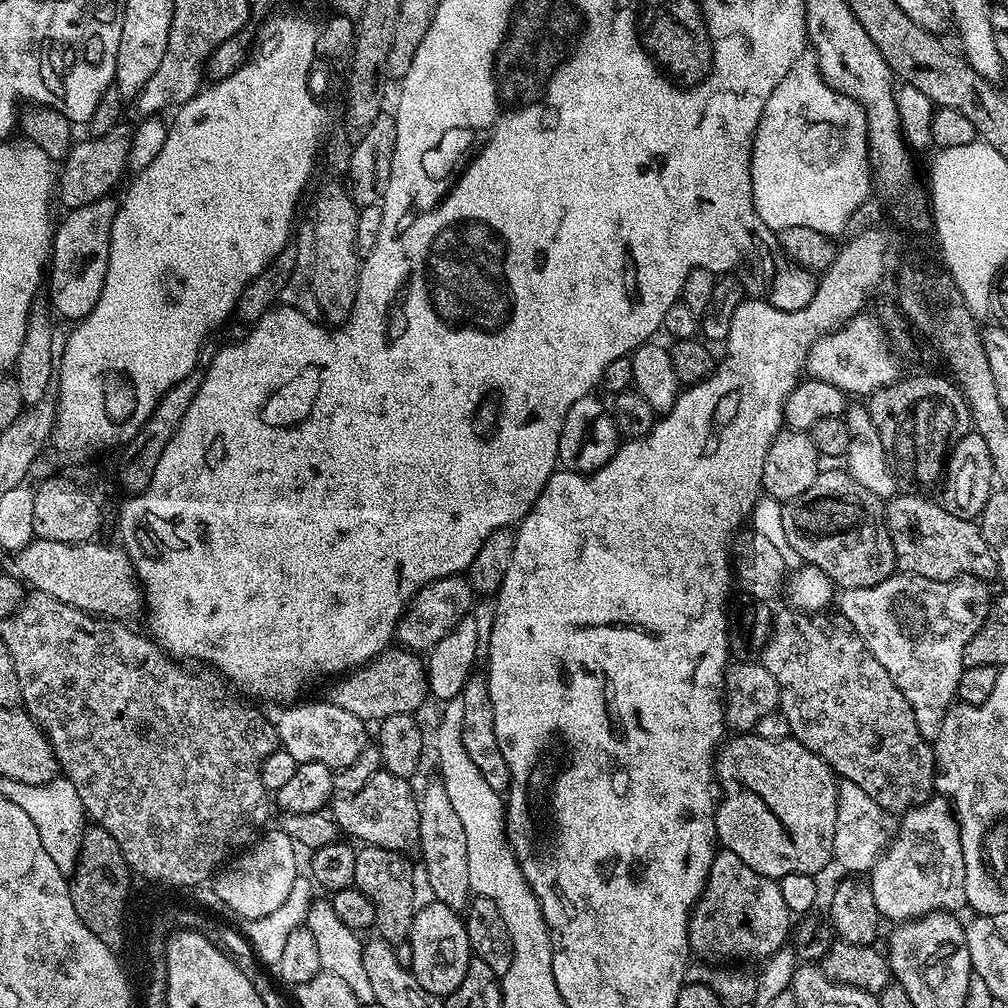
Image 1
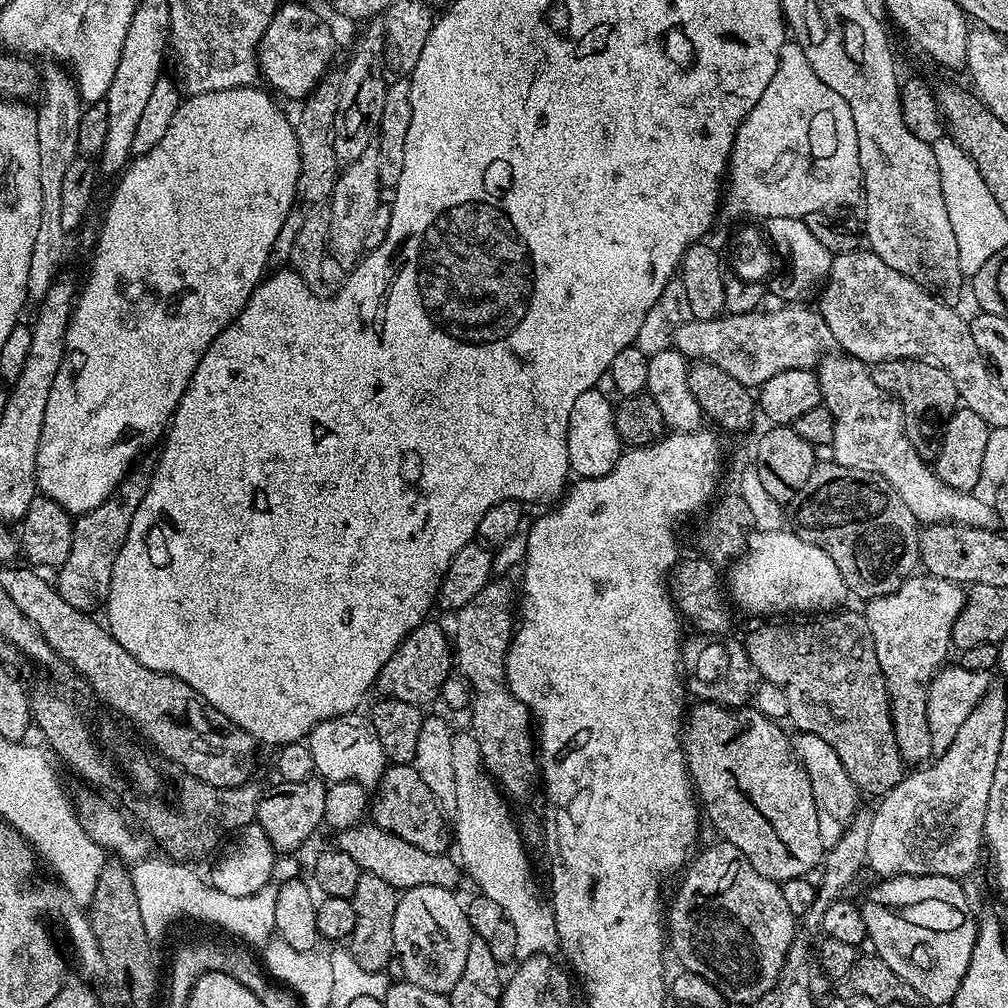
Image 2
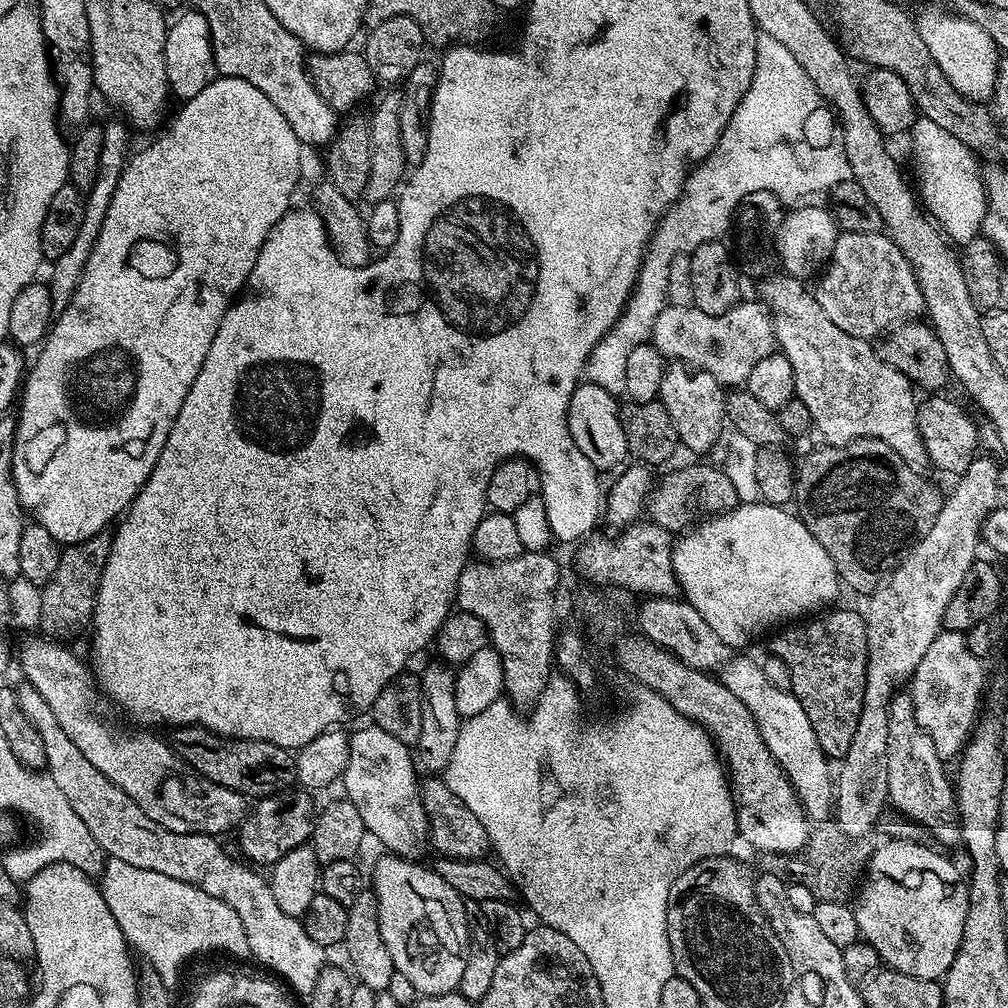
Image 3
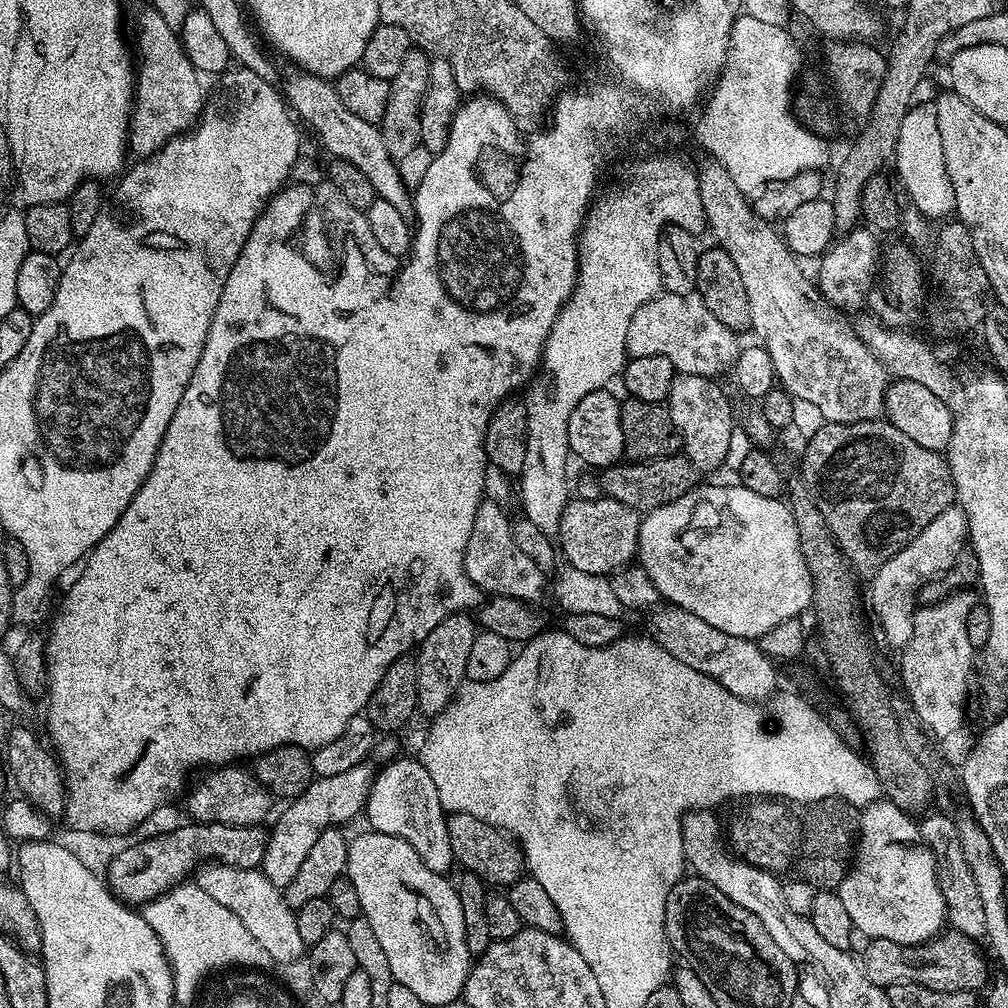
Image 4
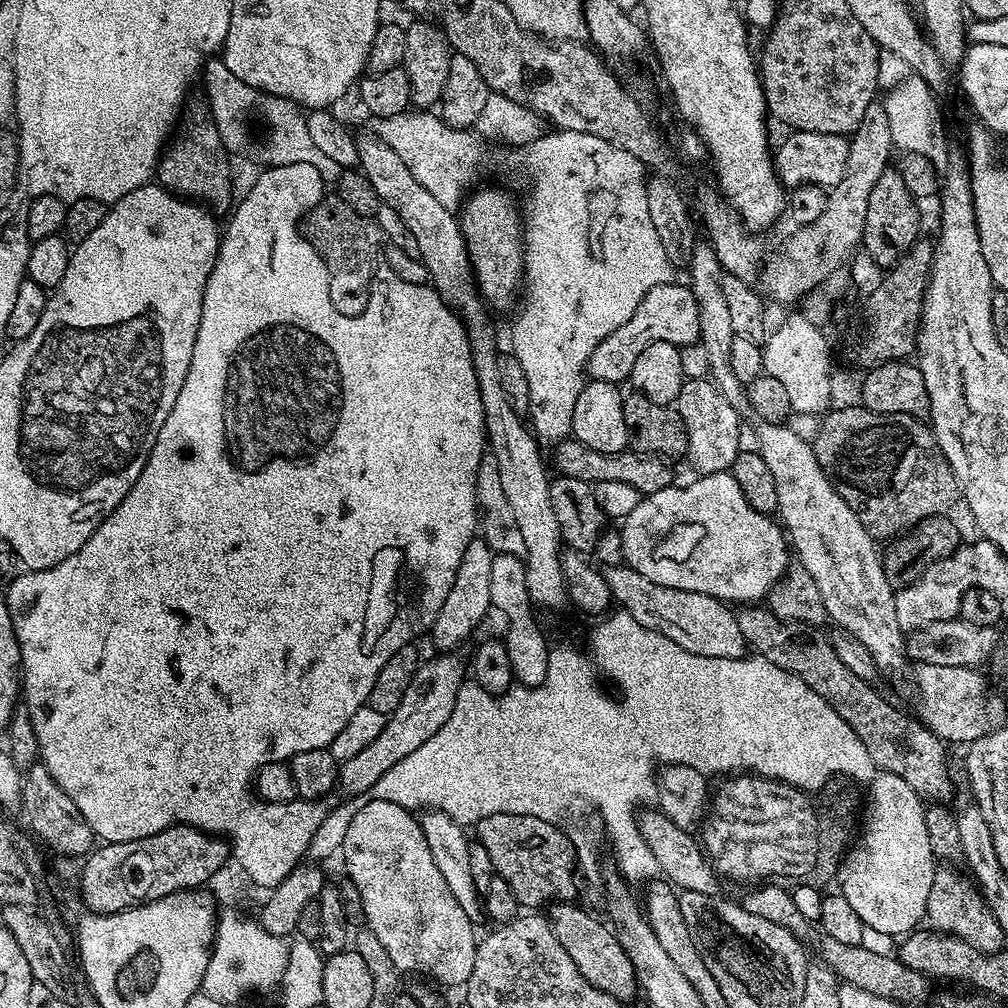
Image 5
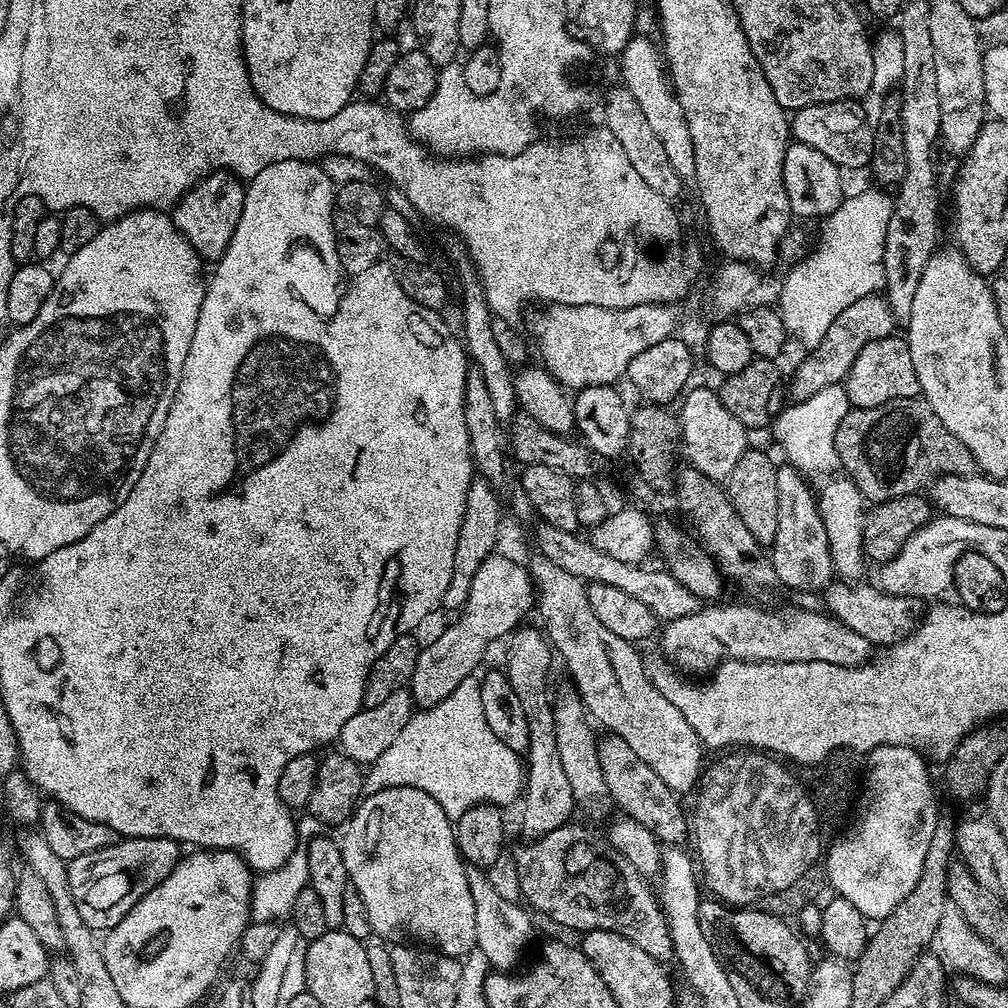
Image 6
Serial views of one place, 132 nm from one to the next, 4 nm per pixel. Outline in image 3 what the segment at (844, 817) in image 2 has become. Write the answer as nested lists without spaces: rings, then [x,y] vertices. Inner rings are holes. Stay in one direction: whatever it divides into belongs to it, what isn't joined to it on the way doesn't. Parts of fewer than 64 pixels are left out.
[[[744,654],[720,665],[718,678],[746,706],[746,710],[754,714],[754,722],[760,728],[762,742],[766,742],[770,754],[787,774],[796,790],[796,799],[804,808],[805,816],[812,822],[827,821],[824,819],[827,816],[829,819],[834,812],[834,772],[833,769],[832,772],[828,769],[829,757],[824,755],[818,742],[818,734],[814,734],[814,726],[810,718],[806,718],[806,710],[802,710],[802,702],[798,702],[791,691],[778,690],[778,686],[774,686],[766,679],[766,674],[762,674],[759,663],[755,659],[747,660]]]

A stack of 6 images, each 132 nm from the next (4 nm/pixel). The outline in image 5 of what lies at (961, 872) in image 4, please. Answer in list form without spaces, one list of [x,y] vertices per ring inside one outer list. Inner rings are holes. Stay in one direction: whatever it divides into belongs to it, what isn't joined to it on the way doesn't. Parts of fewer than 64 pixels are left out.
[[[956,866],[936,867],[934,870],[934,882],[930,882],[930,894],[926,897],[926,910],[924,911],[924,915],[927,923],[932,923],[929,925],[935,931],[962,938],[966,942],[970,942],[970,946],[974,946],[983,952],[993,953],[1005,951],[1006,942],[1002,938],[1002,928],[998,926],[994,914],[986,906],[986,902],[983,896],[981,896],[979,889],[976,888],[973,881],[963,871],[961,872],[956,869]]]

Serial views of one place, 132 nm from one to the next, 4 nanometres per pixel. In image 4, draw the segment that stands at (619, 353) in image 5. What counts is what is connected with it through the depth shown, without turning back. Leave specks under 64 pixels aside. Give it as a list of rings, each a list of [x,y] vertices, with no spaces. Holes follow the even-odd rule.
[[[700,293],[658,294],[643,304],[630,318],[630,330],[626,334],[626,350],[631,358],[646,358],[646,354],[662,354],[674,362],[679,374],[698,374],[720,378],[736,363],[742,347],[741,337],[722,326],[706,307]]]

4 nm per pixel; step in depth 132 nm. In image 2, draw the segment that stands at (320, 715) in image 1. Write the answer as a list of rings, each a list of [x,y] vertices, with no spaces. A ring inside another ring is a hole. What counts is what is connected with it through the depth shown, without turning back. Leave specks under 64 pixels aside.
[[[349,714],[317,724],[306,737],[313,769],[325,781],[341,784],[343,780],[355,780],[362,787],[377,787],[386,767],[382,742],[374,734],[374,726],[367,715]]]

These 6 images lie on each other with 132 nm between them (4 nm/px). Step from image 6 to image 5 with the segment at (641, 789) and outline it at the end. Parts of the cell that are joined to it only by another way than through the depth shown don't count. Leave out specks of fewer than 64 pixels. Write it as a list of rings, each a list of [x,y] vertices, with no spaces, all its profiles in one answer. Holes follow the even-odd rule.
[[[644,810],[639,813],[640,833],[646,846],[650,846],[650,854],[654,854],[654,862],[659,875],[680,892],[697,892],[711,896],[721,895],[721,877],[712,867],[712,862],[708,859],[701,841],[697,837],[695,840],[691,831],[674,826],[674,822],[670,822],[670,818],[666,818],[664,812],[648,811],[652,810]]]

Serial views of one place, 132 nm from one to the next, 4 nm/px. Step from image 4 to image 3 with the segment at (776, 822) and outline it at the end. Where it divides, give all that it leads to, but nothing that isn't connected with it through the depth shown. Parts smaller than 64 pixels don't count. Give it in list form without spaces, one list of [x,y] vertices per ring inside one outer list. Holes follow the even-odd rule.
[[[820,826],[811,833],[808,843],[803,852],[798,852],[775,861],[775,875],[787,878],[789,881],[806,886],[810,890],[817,902],[822,900],[847,901],[853,895],[854,889],[861,883],[868,867],[868,859],[872,857],[873,841],[868,838],[853,838],[844,833],[843,830],[835,826]]]

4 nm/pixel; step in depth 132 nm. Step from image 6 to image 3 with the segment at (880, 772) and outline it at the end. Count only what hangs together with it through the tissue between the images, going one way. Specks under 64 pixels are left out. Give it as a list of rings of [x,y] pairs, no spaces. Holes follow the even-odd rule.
[[[910,840],[877,843],[872,849],[872,857],[868,859],[866,875],[859,885],[854,911],[861,937],[874,946],[881,961],[891,971],[940,982],[950,970],[962,942],[962,930],[966,926],[968,913],[968,884],[965,877],[964,880],[960,877],[959,870],[943,856],[945,853],[932,848]]]

